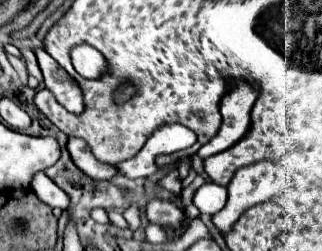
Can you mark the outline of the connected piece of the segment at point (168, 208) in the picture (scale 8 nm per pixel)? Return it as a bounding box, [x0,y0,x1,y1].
[146,199,184,229]

